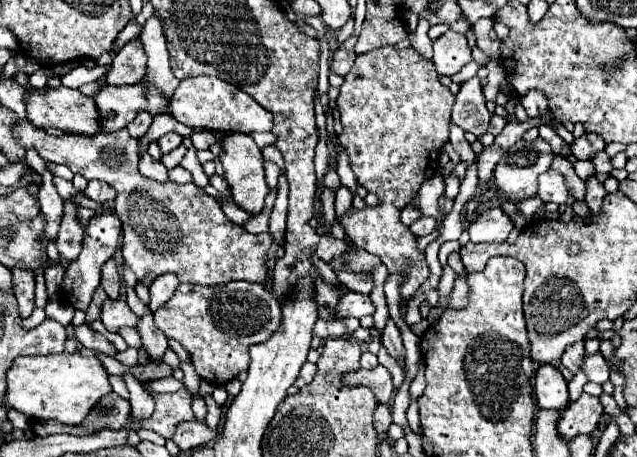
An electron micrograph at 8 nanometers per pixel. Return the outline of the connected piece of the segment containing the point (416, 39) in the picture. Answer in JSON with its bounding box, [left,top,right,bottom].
[409,19,433,61]

